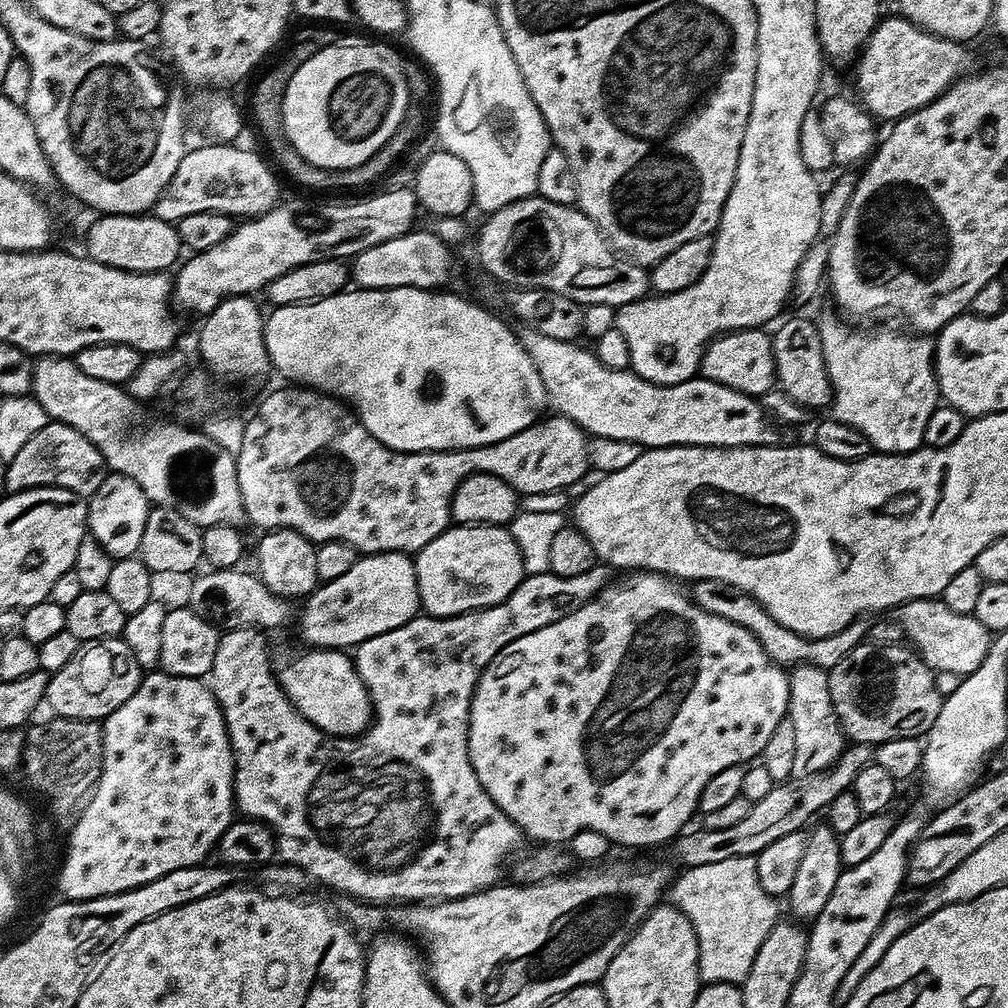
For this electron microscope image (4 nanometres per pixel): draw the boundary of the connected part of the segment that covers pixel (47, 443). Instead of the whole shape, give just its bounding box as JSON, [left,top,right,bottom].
[4,420,106,498]

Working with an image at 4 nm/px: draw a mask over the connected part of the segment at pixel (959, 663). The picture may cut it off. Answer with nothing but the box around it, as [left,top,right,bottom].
[894,598,993,678]

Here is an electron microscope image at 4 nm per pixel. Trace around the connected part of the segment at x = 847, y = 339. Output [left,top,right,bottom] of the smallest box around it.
[818,312,941,452]

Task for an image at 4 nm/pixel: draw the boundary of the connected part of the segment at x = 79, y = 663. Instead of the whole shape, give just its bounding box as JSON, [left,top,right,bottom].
[44,636,142,721]

